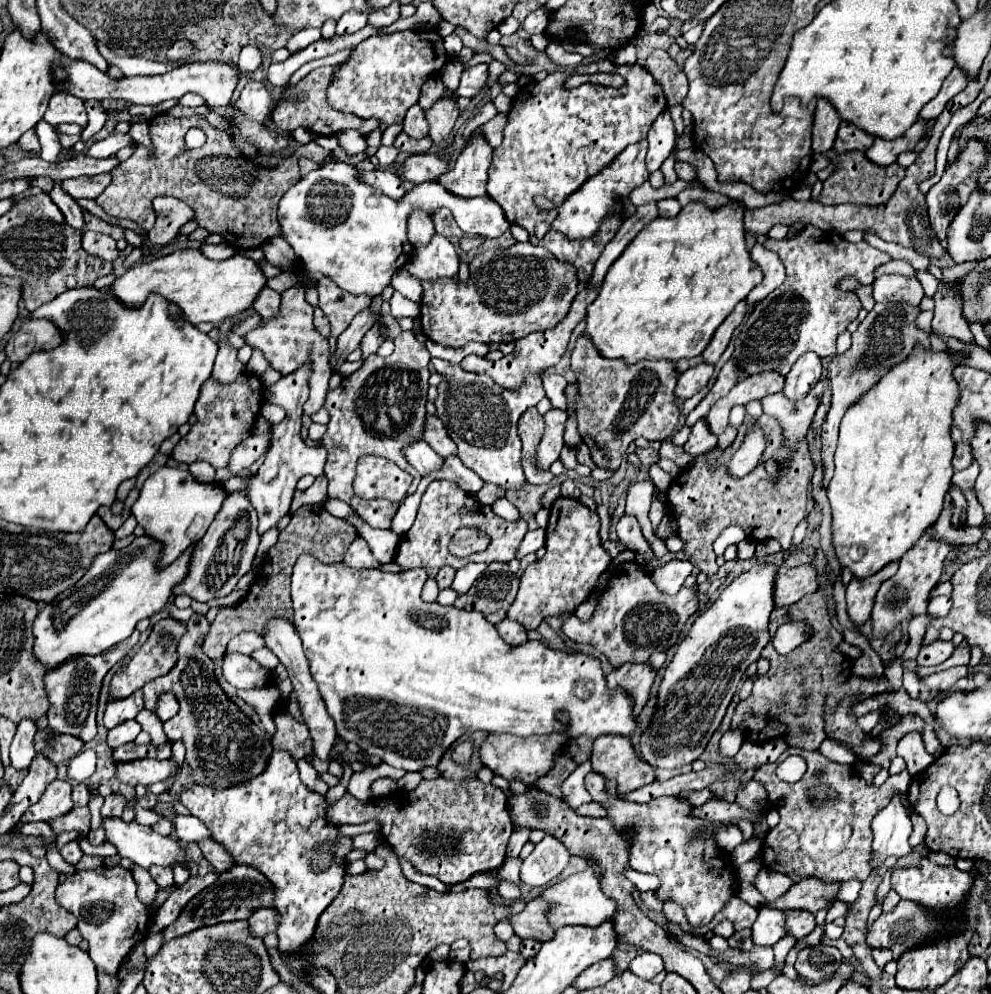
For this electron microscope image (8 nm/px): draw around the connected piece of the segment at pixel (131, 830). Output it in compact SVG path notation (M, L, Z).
M106 818L104 822L102 822L102 826L104 826L104 830L106 830L106 838L108 838L108 842L110 844L114 844L116 848L118 848L118 854L122 856L122 858L128 858L128 860L132 860L134 864L138 864L138 866L142 866L142 868L150 868L152 864L156 864L156 866L162 866L162 868L166 868L166 866L170 866L170 868L174 868L176 864L180 864L180 866L184 866L184 868L188 868L190 870L190 860L188 860L188 856L186 856L186 850L172 838L172 836L160 836L160 834L156 834L150 826L140 826L140 824L136 824L136 822L122 822L120 818Z

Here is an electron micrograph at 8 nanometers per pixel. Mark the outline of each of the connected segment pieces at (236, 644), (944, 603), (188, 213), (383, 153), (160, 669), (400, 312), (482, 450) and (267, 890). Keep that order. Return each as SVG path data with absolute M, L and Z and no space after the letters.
M240 632L238 636L234 636L228 644L228 650L236 650L240 654L252 654L254 650L264 646L264 638L256 632Z
M936 596L936 598L932 598L932 600L928 602L926 614L928 614L928 616L934 616L934 618L942 618L942 616L948 614L950 606L952 606L952 602L950 602L948 596Z
M158 196L152 200L152 204L156 212L156 224L148 232L148 240L156 246L170 244L178 236L180 228L186 222L194 220L194 210L176 198Z
M380 146L378 152L376 152L376 158L380 160L382 166L390 166L390 164L394 164L396 156L398 156L398 150L396 150L394 146Z
M164 618L160 620L148 640L144 642L144 646L134 654L134 658L126 664L126 668L118 670L110 682L110 690L108 690L108 696L110 700L122 700L122 698L128 698L130 694L134 694L136 690L144 688L146 682L152 682L156 680L158 676L164 676L168 674L168 670L172 670L172 666L176 664L176 646L178 646L178 640L180 636L184 634L184 624L180 624L178 620L174 618Z
M394 292L392 300L390 300L390 308L392 308L394 318L418 318L418 314L420 314L418 304L410 302L400 292Z
M432 358L432 366L438 374L444 376L444 382L438 384L438 396L434 400L436 416L444 422L446 432L456 442L462 464L476 472L484 482L504 486L506 490L524 486L522 443L516 434L516 424L526 408L536 406L546 396L542 380L530 374L524 378L518 390L504 390L492 382L490 376L466 372L460 368L460 364Z
M234 864L230 870L222 872L212 886L198 892L182 908L178 920L162 930L164 944L170 942L172 938L184 936L202 926L212 926L212 924L220 924L220 922L232 922L232 920L246 920L248 914L252 914L252 910L258 908L258 904L272 904L272 884L256 868Z

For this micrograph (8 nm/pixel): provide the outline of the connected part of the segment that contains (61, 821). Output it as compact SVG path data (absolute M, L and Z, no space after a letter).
M88 806L74 808L64 818L56 818L56 822L52 822L52 830L56 834L60 834L60 832L72 832L72 830L88 834L90 832L90 810L88 810Z

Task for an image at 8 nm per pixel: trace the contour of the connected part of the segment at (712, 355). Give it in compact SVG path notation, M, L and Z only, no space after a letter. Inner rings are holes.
M740 302L740 304L730 312L730 316L718 326L716 334L712 336L712 342L710 342L708 348L702 352L704 362L708 362L708 364L716 364L716 362L718 362L718 358L722 356L722 352L726 350L726 346L728 346L728 342L730 342L730 338L732 338L734 328L742 322L744 314L746 314L746 302Z

